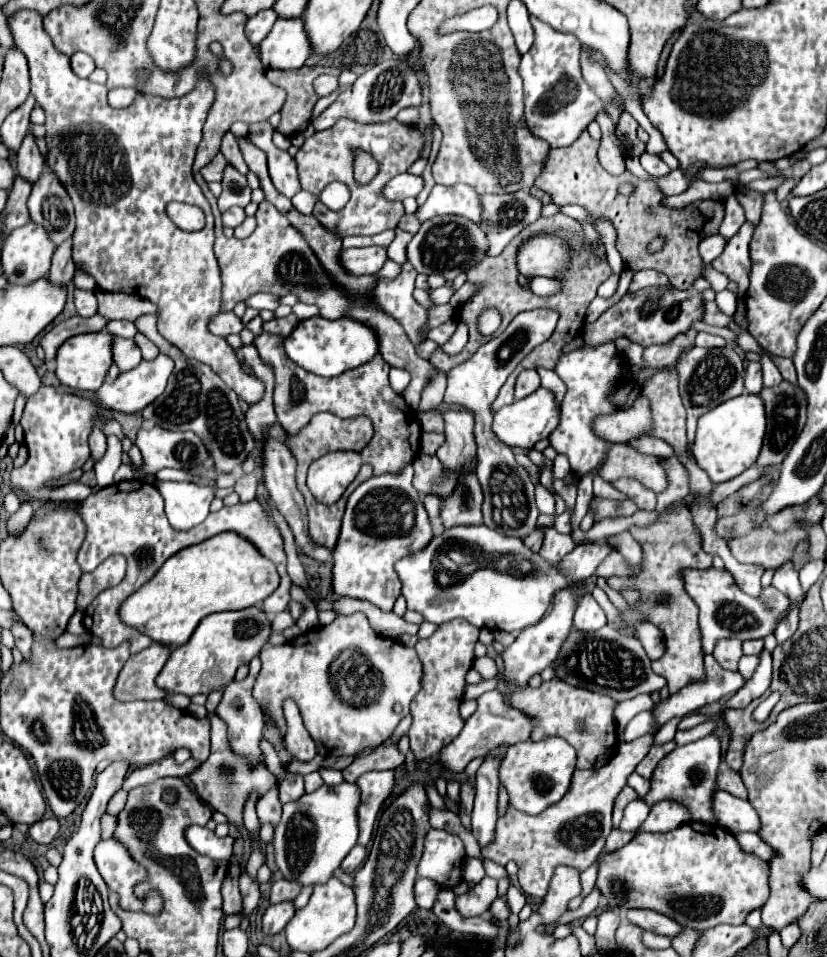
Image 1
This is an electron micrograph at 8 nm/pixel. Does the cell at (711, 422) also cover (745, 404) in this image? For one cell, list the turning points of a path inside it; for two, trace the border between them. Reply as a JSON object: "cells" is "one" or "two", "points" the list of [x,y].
{"cells":"one","points":[[728,410]]}

